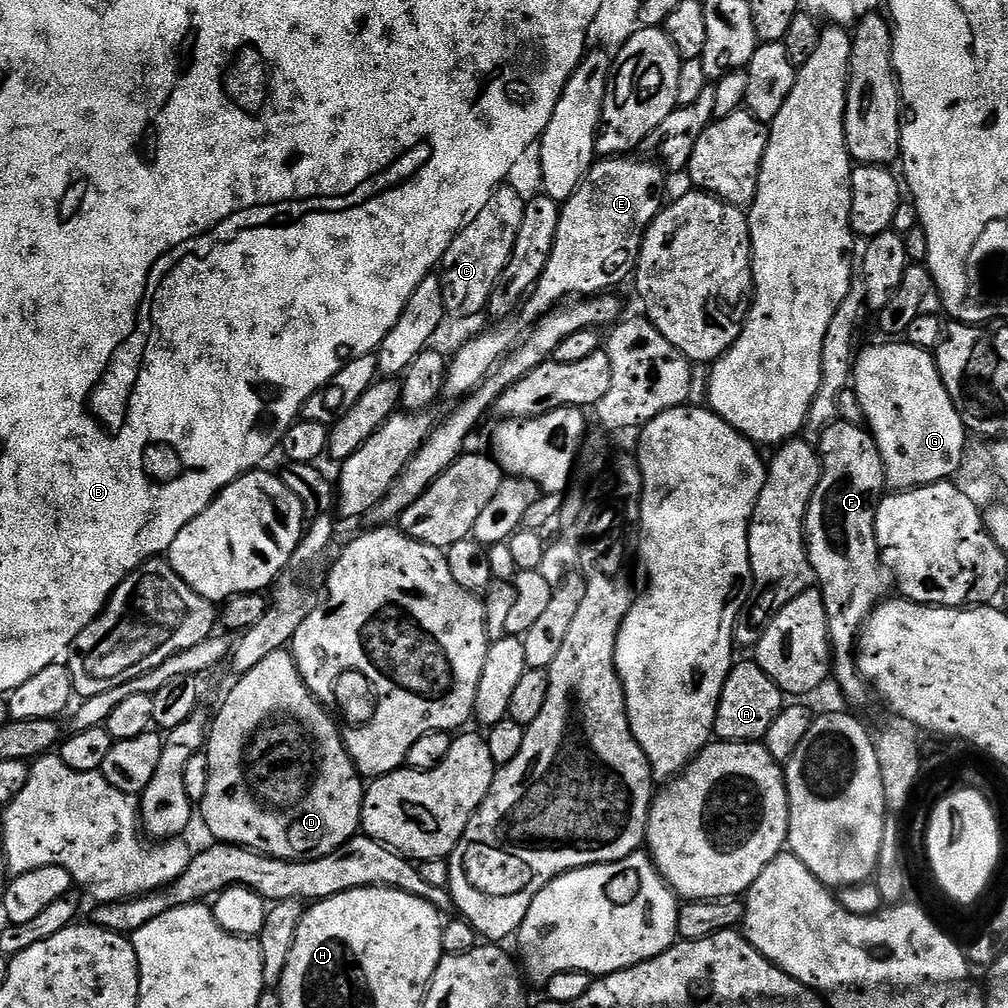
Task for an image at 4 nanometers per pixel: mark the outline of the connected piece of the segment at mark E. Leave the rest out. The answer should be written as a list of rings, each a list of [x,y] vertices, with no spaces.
[[[600,158],[593,163],[592,168],[584,175],[584,181],[578,186],[578,190],[574,190],[574,194],[568,200],[563,201],[560,209],[560,217],[558,218],[558,234],[554,238],[554,246],[550,258],[546,262],[546,266],[542,270],[542,274],[536,279],[536,286],[528,293],[522,304],[522,311],[519,313],[520,320],[527,326],[535,325],[536,321],[542,319],[544,315],[553,308],[563,305],[569,298],[587,298],[597,294],[607,293],[615,284],[620,284],[624,279],[633,275],[636,261],[640,259],[640,242],[644,235],[644,231],[652,225],[652,219],[659,214],[662,201],[660,195],[664,192],[664,176],[655,168],[657,165],[643,164],[640,160],[632,160],[636,158]]]

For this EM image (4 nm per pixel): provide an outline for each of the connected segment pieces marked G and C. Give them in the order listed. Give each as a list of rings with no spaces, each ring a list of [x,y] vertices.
[[[884,342],[888,344],[876,344],[873,348],[868,348],[859,353],[856,362],[852,366],[851,387],[858,396],[858,402],[862,406],[862,414],[864,415],[864,424],[866,425],[872,437],[876,439],[878,450],[882,454],[882,462],[884,463],[884,482],[889,489],[898,492],[907,492],[909,488],[921,488],[927,484],[938,484],[948,482],[953,479],[958,470],[958,466],[962,462],[966,451],[966,443],[964,444],[964,436],[966,437],[966,429],[962,418],[958,414],[958,410],[954,406],[954,402],[950,398],[950,394],[946,390],[946,386],[942,382],[942,378],[936,369],[936,357],[929,349],[919,348],[907,342]]]
[[[503,184],[491,195],[482,210],[476,212],[457,232],[440,263],[443,304],[449,317],[468,318],[485,311],[497,279],[508,265],[513,252],[525,206],[524,200],[513,188]]]

